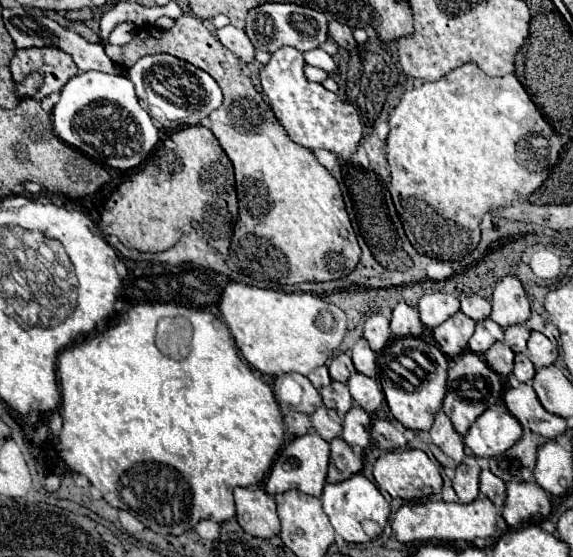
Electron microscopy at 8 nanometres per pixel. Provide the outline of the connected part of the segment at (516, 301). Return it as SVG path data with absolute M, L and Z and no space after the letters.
M514 275L504 277L494 287L490 319L502 325L502 329L506 329L510 325L526 323L528 317L530 317L530 305L528 305L528 297L524 293L522 283Z

